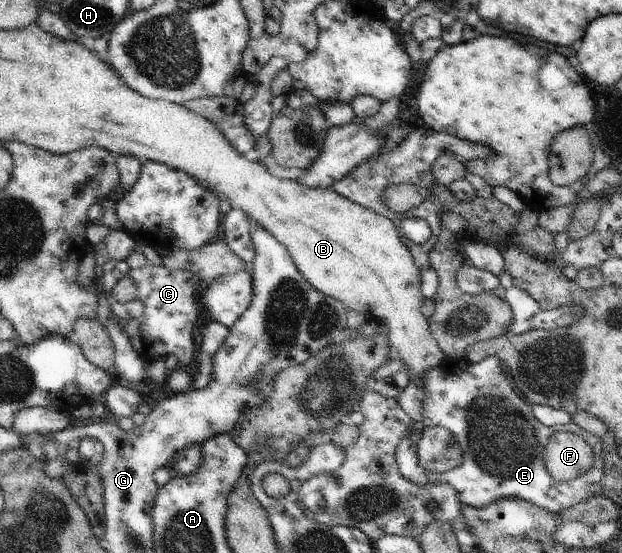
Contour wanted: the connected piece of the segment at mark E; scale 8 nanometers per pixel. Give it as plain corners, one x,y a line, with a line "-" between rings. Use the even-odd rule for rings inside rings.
488,356
484,358
481,362
470,363
466,357
458,358
458,359
449,359
447,362
444,362
438,368
434,368
432,371
429,371
422,380
412,380
407,386
404,391
400,392
400,395
395,399
398,402
398,405
406,412
408,415
413,419
413,426
409,431
409,434
406,437
403,437
398,444
396,450
396,459
399,465
400,473
403,475
404,478
408,478
411,482
415,484
442,484
448,483
453,488
455,488
457,495
461,502
466,506
472,506
475,508
481,508
487,506
490,502
495,502
500,498
522,498
532,502
534,505
541,507
542,509
548,510
553,512
554,514
562,513
564,510
573,508
575,505
578,505
581,501
588,499
590,496
601,493
601,481
603,478
603,467
604,467
604,460
601,456
602,451
602,442
601,438
592,435
589,431
582,429
578,426
576,429
573,423
566,425
562,429
570,432
574,432
576,434
580,434
584,439
588,442
588,445
592,448
593,451
593,464
590,469
584,473
583,476
577,477
576,479
570,480
569,482
556,482
555,479
548,473
546,469
543,457
545,452
546,444
549,442
550,436
554,432
558,432
561,430
559,427
549,427
545,426
543,423
540,423
533,414
531,403
528,403
526,399
524,399
516,387
508,380
508,377
504,374
502,370
503,361
496,357
496,356
-
430,426
442,426
448,428
452,433
454,439
457,441
457,444
461,447
463,451
463,458
464,461
454,470
450,470
445,474
439,474
438,472
429,472
424,471
420,464
418,463
418,442
421,438
421,433
423,429
426,429

